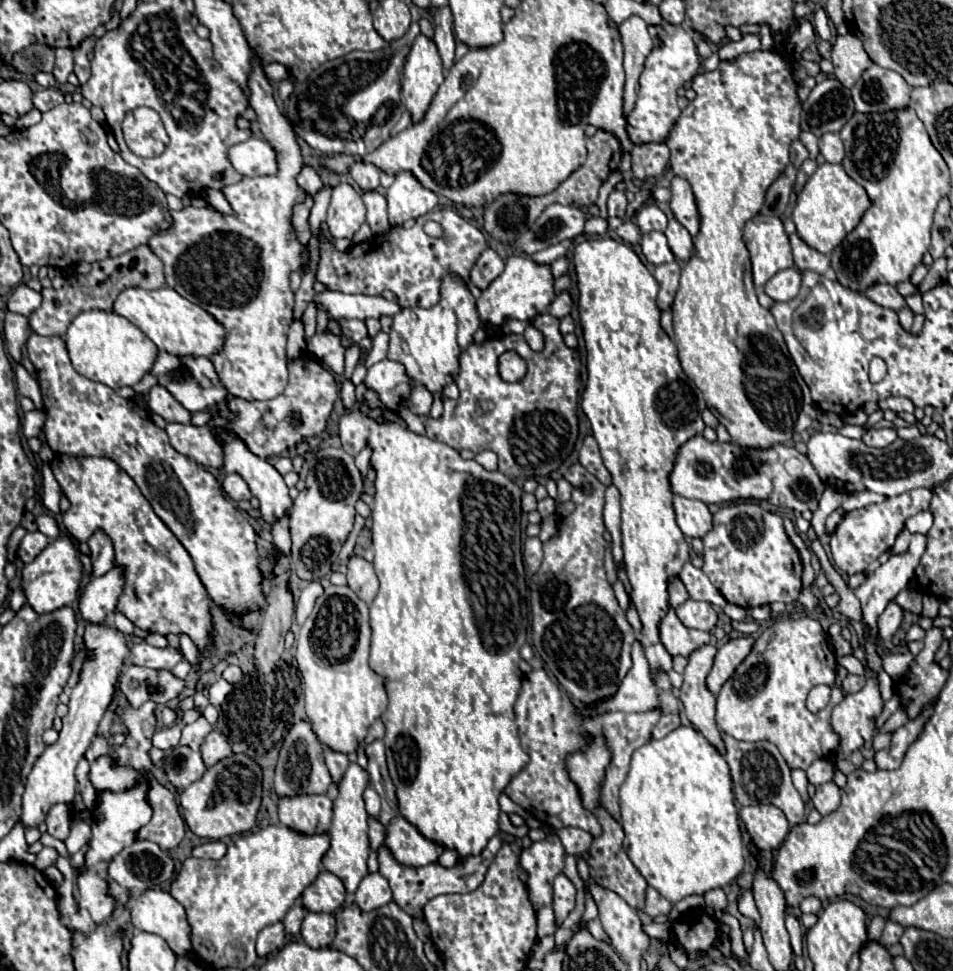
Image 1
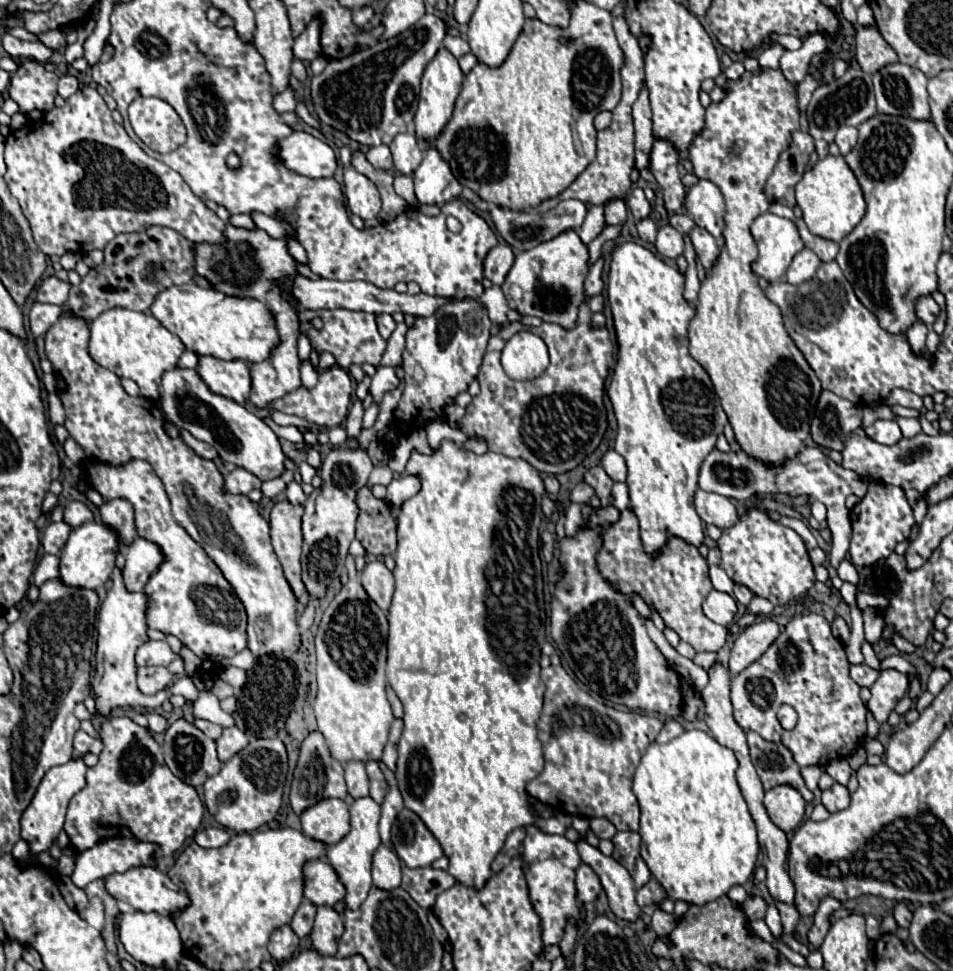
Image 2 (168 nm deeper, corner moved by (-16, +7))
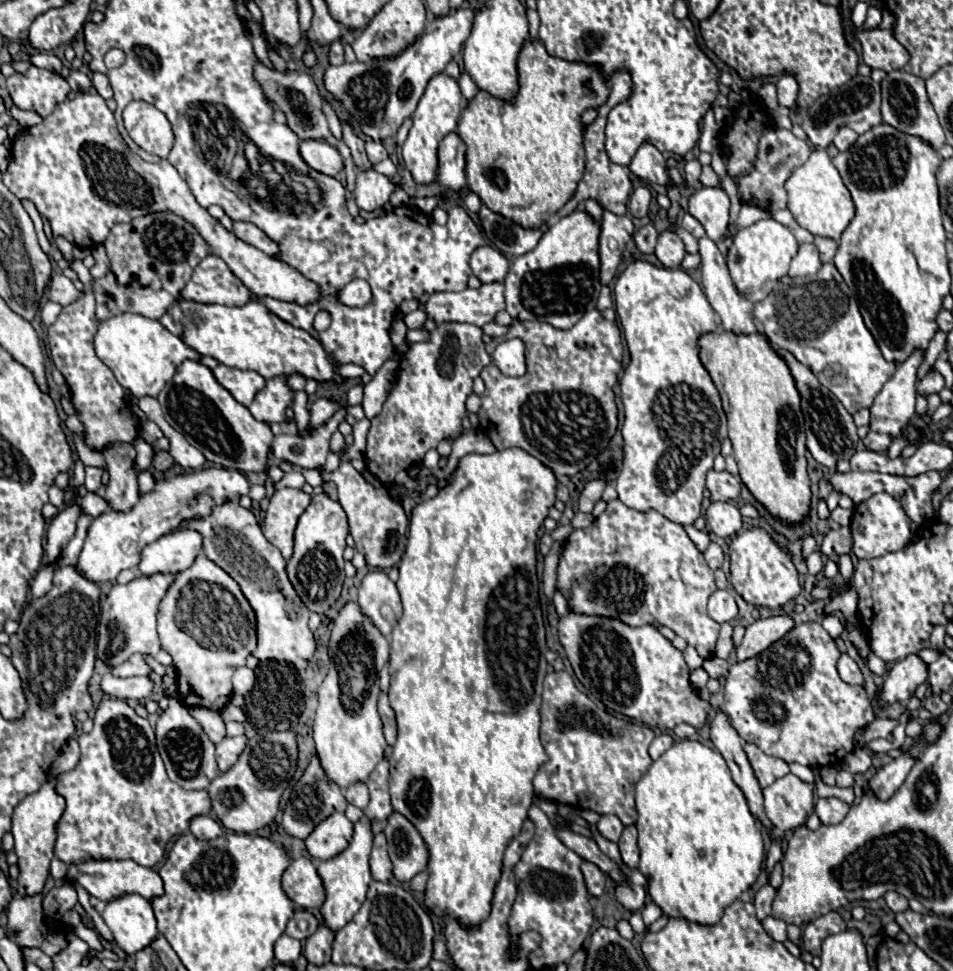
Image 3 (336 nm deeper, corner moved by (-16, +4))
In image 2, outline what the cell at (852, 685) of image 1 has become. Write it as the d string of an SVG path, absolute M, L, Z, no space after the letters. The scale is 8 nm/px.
M854 664L854 666L850 666L850 678L852 678L858 686L870 688L870 686L876 682L878 676L880 676L880 674L878 674L876 670L872 670L870 666L866 666L866 664Z

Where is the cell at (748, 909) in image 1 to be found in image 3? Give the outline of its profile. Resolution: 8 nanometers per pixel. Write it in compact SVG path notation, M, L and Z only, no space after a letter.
M768 915L764 921L762 921L766 933L778 941L778 943L784 943L788 937L786 937L786 923L782 919L772 919L772 915Z

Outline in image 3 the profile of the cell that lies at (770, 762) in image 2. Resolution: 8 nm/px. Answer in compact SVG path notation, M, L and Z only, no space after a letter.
M746 743L744 751L748 755L748 761L750 761L758 781L760 781L760 787L768 787L776 779L780 779L780 777L790 773L790 767L788 767L788 763L784 759L776 759L776 757L764 755L764 751L760 751L760 747L756 747L752 743Z

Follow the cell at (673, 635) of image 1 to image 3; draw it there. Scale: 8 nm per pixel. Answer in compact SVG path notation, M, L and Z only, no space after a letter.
M610 501L606 511L590 527L574 529L560 557L558 589L568 597L568 605L576 613L616 617L634 627L654 623L666 625L686 639L702 659L714 655L720 625L706 615L708 597L716 591L714 571L708 567L704 555L696 549L684 527L664 519L656 511L640 513L620 501Z

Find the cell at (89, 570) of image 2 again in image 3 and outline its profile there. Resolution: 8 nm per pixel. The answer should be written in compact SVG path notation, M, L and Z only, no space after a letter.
M210 467L202 471L164 477L156 483L156 489L152 493L140 495L140 501L128 513L108 511L90 523L84 547L76 561L76 569L80 575L94 583L114 581L122 569L138 567L140 551L144 549L144 545L156 541L168 531L178 529L180 521L192 519L196 515L206 517L214 505L238 501L242 495L248 495L248 491L250 483L246 475L236 469Z

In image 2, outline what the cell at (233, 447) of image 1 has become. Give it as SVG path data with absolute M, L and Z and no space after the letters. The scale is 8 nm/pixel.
M174 368L162 376L160 408L166 420L178 430L188 430L196 440L208 442L212 448L216 448L224 462L240 466L260 480L270 480L284 472L284 452L274 430L246 406L214 394L196 370Z

